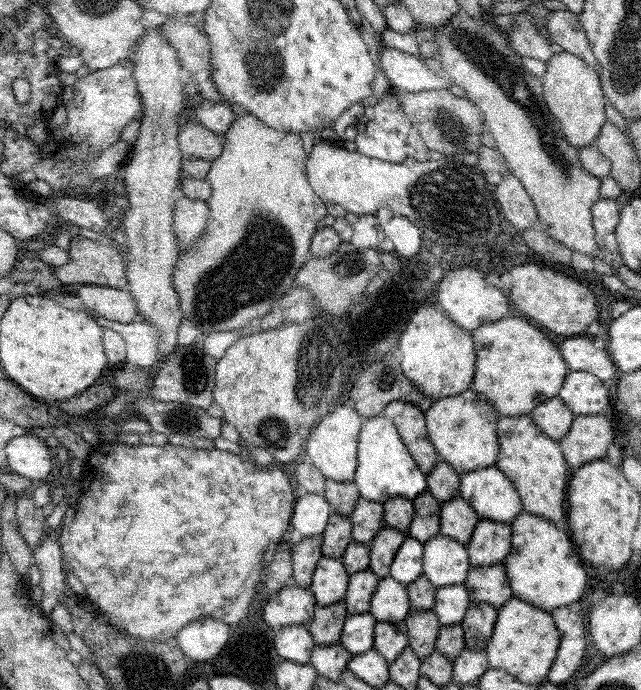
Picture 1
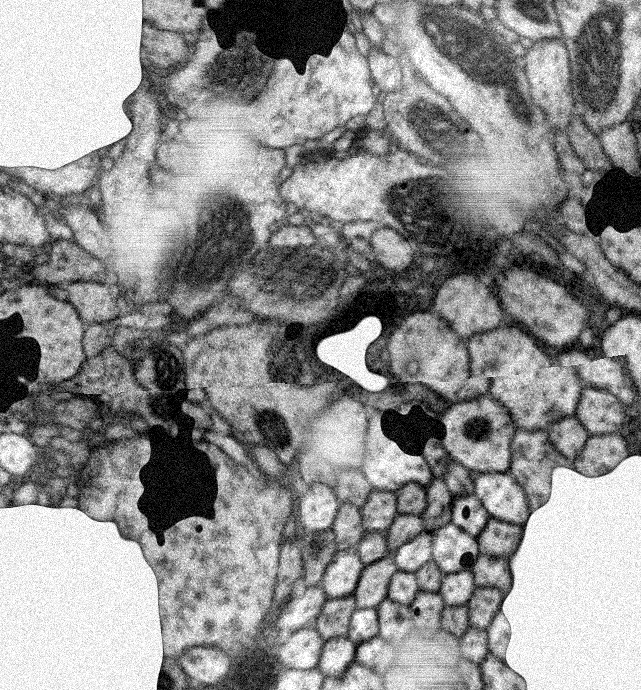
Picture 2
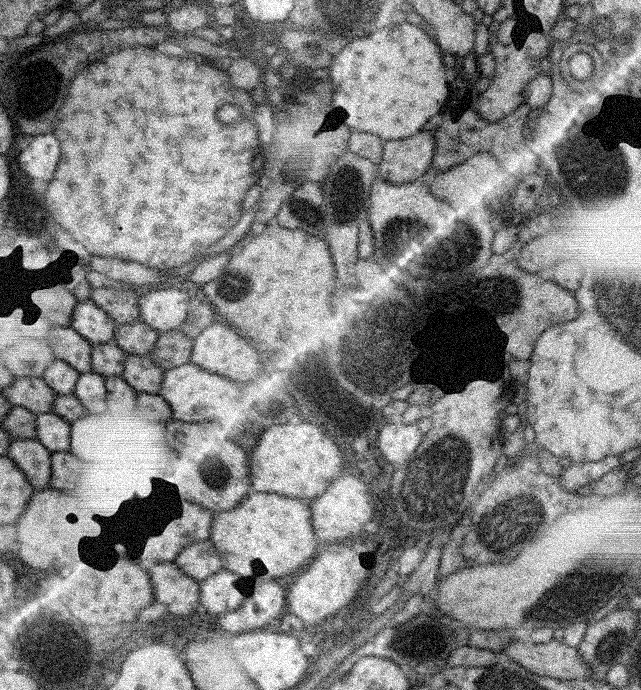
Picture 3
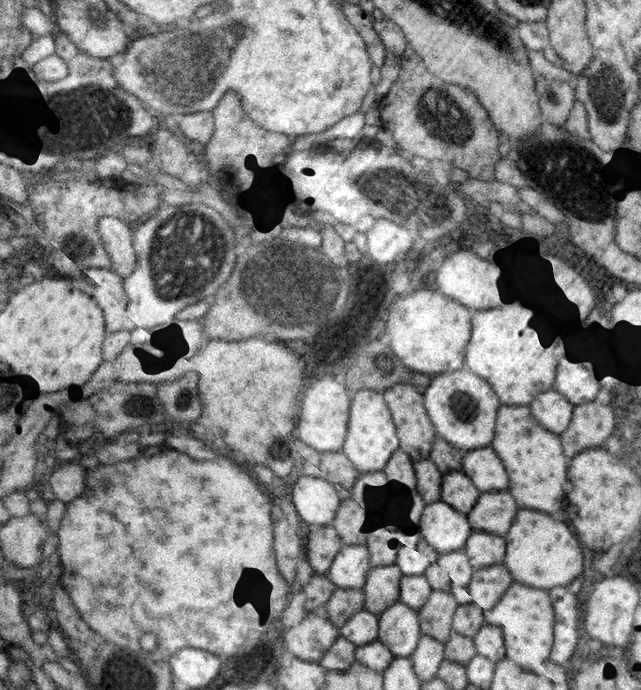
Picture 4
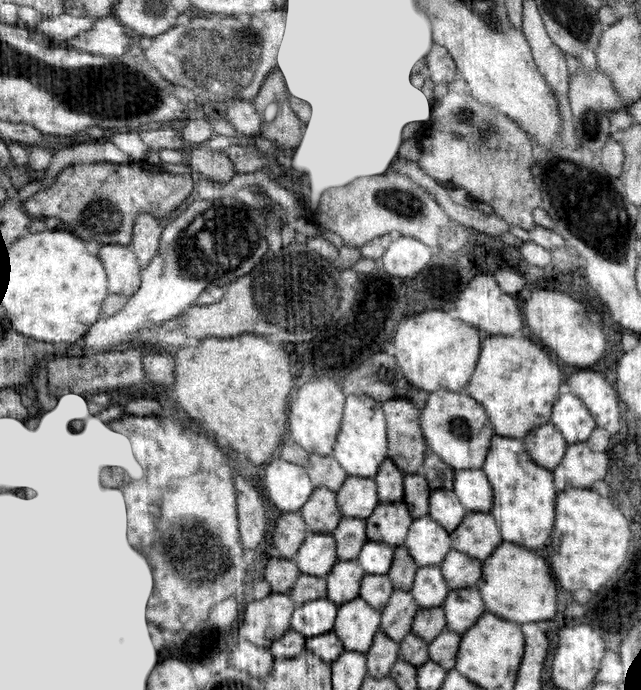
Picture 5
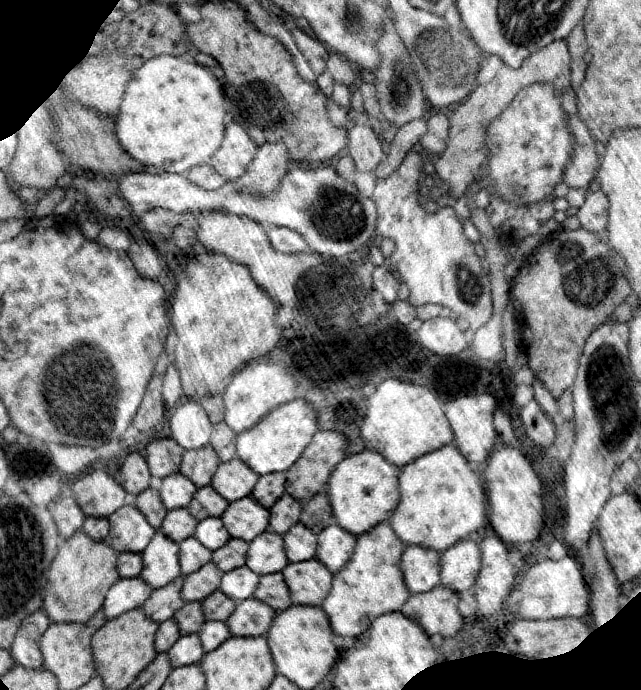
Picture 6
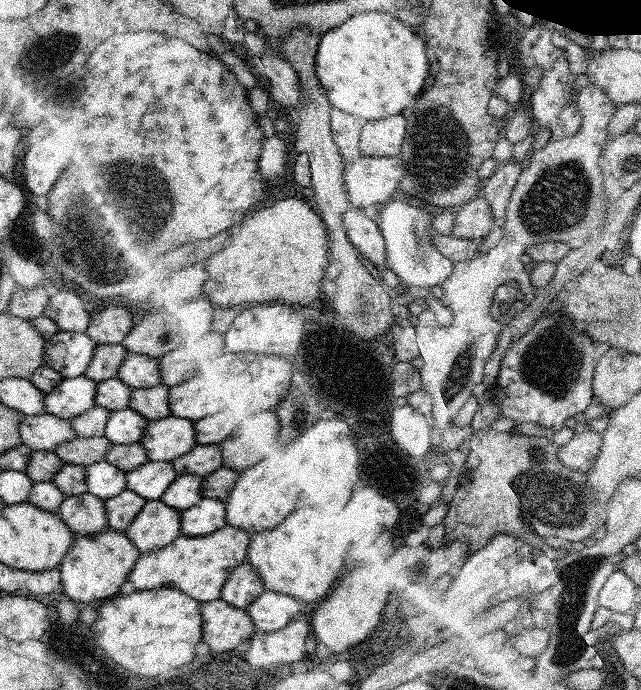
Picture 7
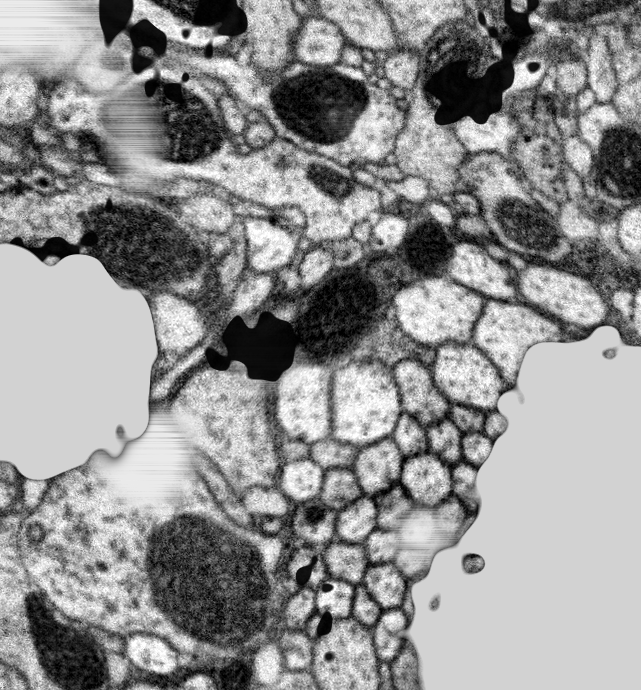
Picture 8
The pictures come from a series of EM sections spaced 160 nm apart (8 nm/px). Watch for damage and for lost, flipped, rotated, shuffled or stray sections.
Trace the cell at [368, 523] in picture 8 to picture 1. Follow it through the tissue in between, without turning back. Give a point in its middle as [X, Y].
[332, 581]

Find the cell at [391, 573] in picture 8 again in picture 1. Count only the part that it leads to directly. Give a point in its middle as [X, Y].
[393, 637]

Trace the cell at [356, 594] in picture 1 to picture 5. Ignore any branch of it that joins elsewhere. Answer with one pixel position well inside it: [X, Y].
[345, 582]

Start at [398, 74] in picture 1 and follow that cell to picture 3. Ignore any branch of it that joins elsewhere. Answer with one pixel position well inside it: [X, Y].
[575, 476]

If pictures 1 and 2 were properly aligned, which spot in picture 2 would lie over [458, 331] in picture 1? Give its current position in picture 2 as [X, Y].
[451, 344]

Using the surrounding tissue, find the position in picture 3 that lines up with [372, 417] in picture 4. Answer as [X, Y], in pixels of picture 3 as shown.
[218, 396]

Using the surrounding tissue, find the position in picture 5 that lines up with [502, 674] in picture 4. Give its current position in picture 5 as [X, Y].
[447, 689]

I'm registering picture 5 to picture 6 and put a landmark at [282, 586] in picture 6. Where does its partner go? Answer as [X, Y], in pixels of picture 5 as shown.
[467, 551]

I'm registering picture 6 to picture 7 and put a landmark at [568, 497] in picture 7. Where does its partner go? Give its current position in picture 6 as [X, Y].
[618, 254]

